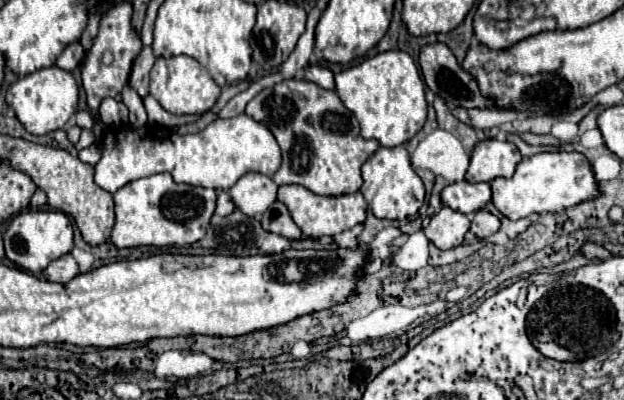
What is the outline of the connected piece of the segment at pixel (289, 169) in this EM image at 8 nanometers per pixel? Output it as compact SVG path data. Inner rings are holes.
M287 79L277 83L271 89L263 89L259 95L255 95L249 103L245 113L253 117L255 121L263 123L277 139L281 153L283 153L283 163L279 171L273 175L273 181L277 185L303 185L305 189L317 193L317 195L347 195L359 191L363 185L361 179L361 165L367 161L369 155L373 155L379 149L377 139L363 139L359 135L359 123L349 109L341 103L335 91L321 89L319 85L311 81L297 81L297 79Z

